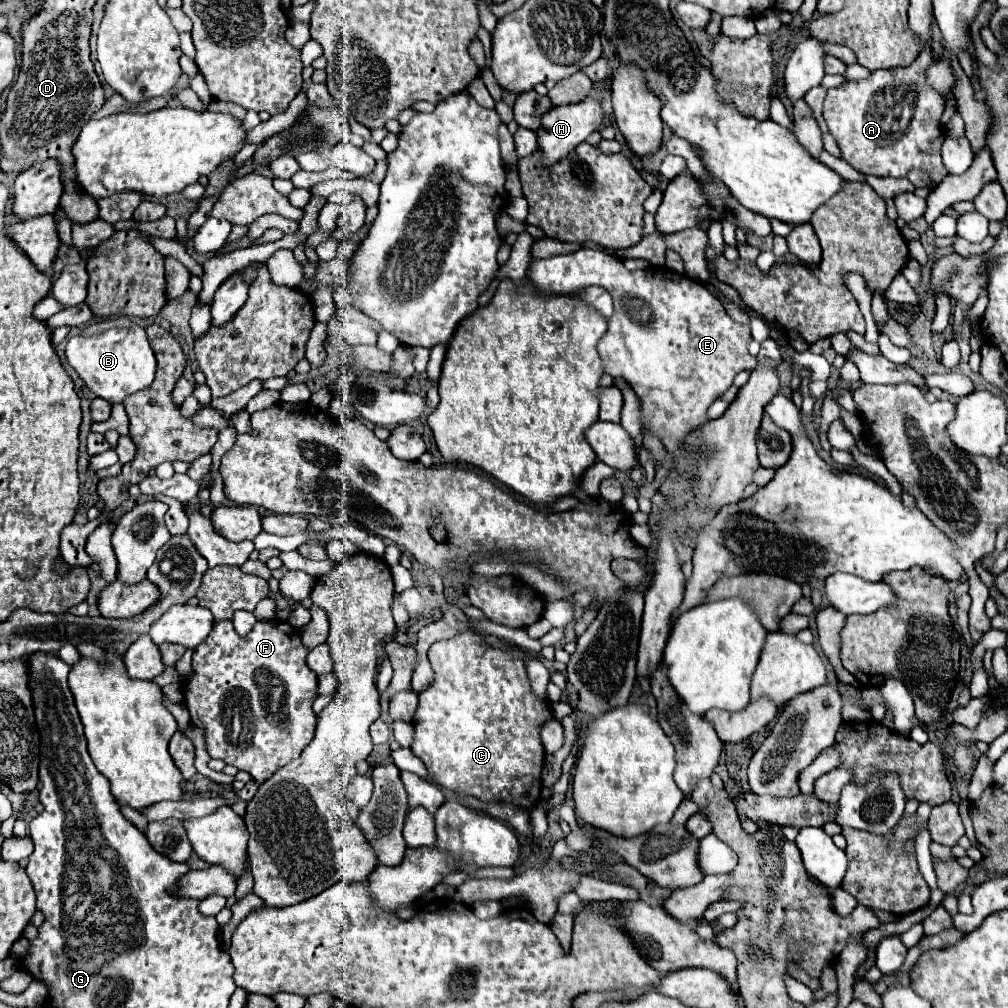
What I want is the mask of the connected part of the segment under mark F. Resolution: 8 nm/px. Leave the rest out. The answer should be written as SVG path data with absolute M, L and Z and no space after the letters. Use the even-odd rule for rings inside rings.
M231 620L213 626L205 642L193 652L193 676L185 684L185 706L191 712L191 722L205 730L211 758L249 772L255 782L265 782L305 750L317 726L317 716L313 712L317 674L307 666L307 654L309 650L301 644L299 630L281 620L257 622L247 636L239 636Z

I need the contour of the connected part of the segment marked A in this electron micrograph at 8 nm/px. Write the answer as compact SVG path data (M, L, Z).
M921 52L921 56L917 56L905 68L881 68L863 80L847 80L845 84L827 92L823 118L841 148L841 158L857 172L907 178L915 188L935 188L949 174L941 160L941 144L945 138L941 128L941 114L945 110L945 100L939 92L933 92L933 88L925 84L925 72L929 70L929 64L933 64L933 54Z

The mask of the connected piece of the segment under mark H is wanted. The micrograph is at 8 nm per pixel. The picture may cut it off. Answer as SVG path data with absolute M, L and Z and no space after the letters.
M585 98L579 104L567 104L567 106L557 106L545 112L541 116L541 128L535 132L537 134L537 150L543 154L543 168L553 166L557 160L565 158L573 148L577 148L585 138L599 128L603 120L603 110L595 98Z

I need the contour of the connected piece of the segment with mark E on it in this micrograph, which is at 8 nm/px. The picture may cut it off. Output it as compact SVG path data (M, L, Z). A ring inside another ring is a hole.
M581 248L567 256L531 260L527 278L541 294L583 292L585 288L597 284L613 296L615 312L609 318L607 336L599 340L597 350L605 372L613 378L627 380L641 400L643 434L651 432L659 440L683 438L705 420L707 408L725 394L725 390L733 384L733 378L741 370L753 370L757 366L757 358L747 350L747 344L751 340L749 326L731 320L721 302L701 282L691 280L689 276L679 276L667 268L631 272L617 256L593 248Z

